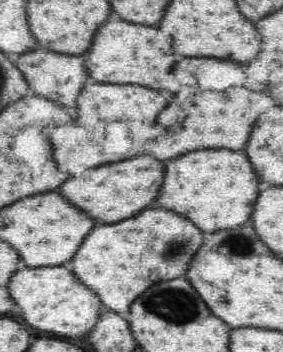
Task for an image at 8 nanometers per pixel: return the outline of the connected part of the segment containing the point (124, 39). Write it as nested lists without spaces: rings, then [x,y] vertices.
[[[115,16],[102,21],[94,31],[89,51],[83,55],[85,68],[94,82],[133,83],[175,93],[177,79],[171,73],[173,53],[169,43],[165,43],[165,39],[159,35],[159,29],[153,27],[134,24]]]

